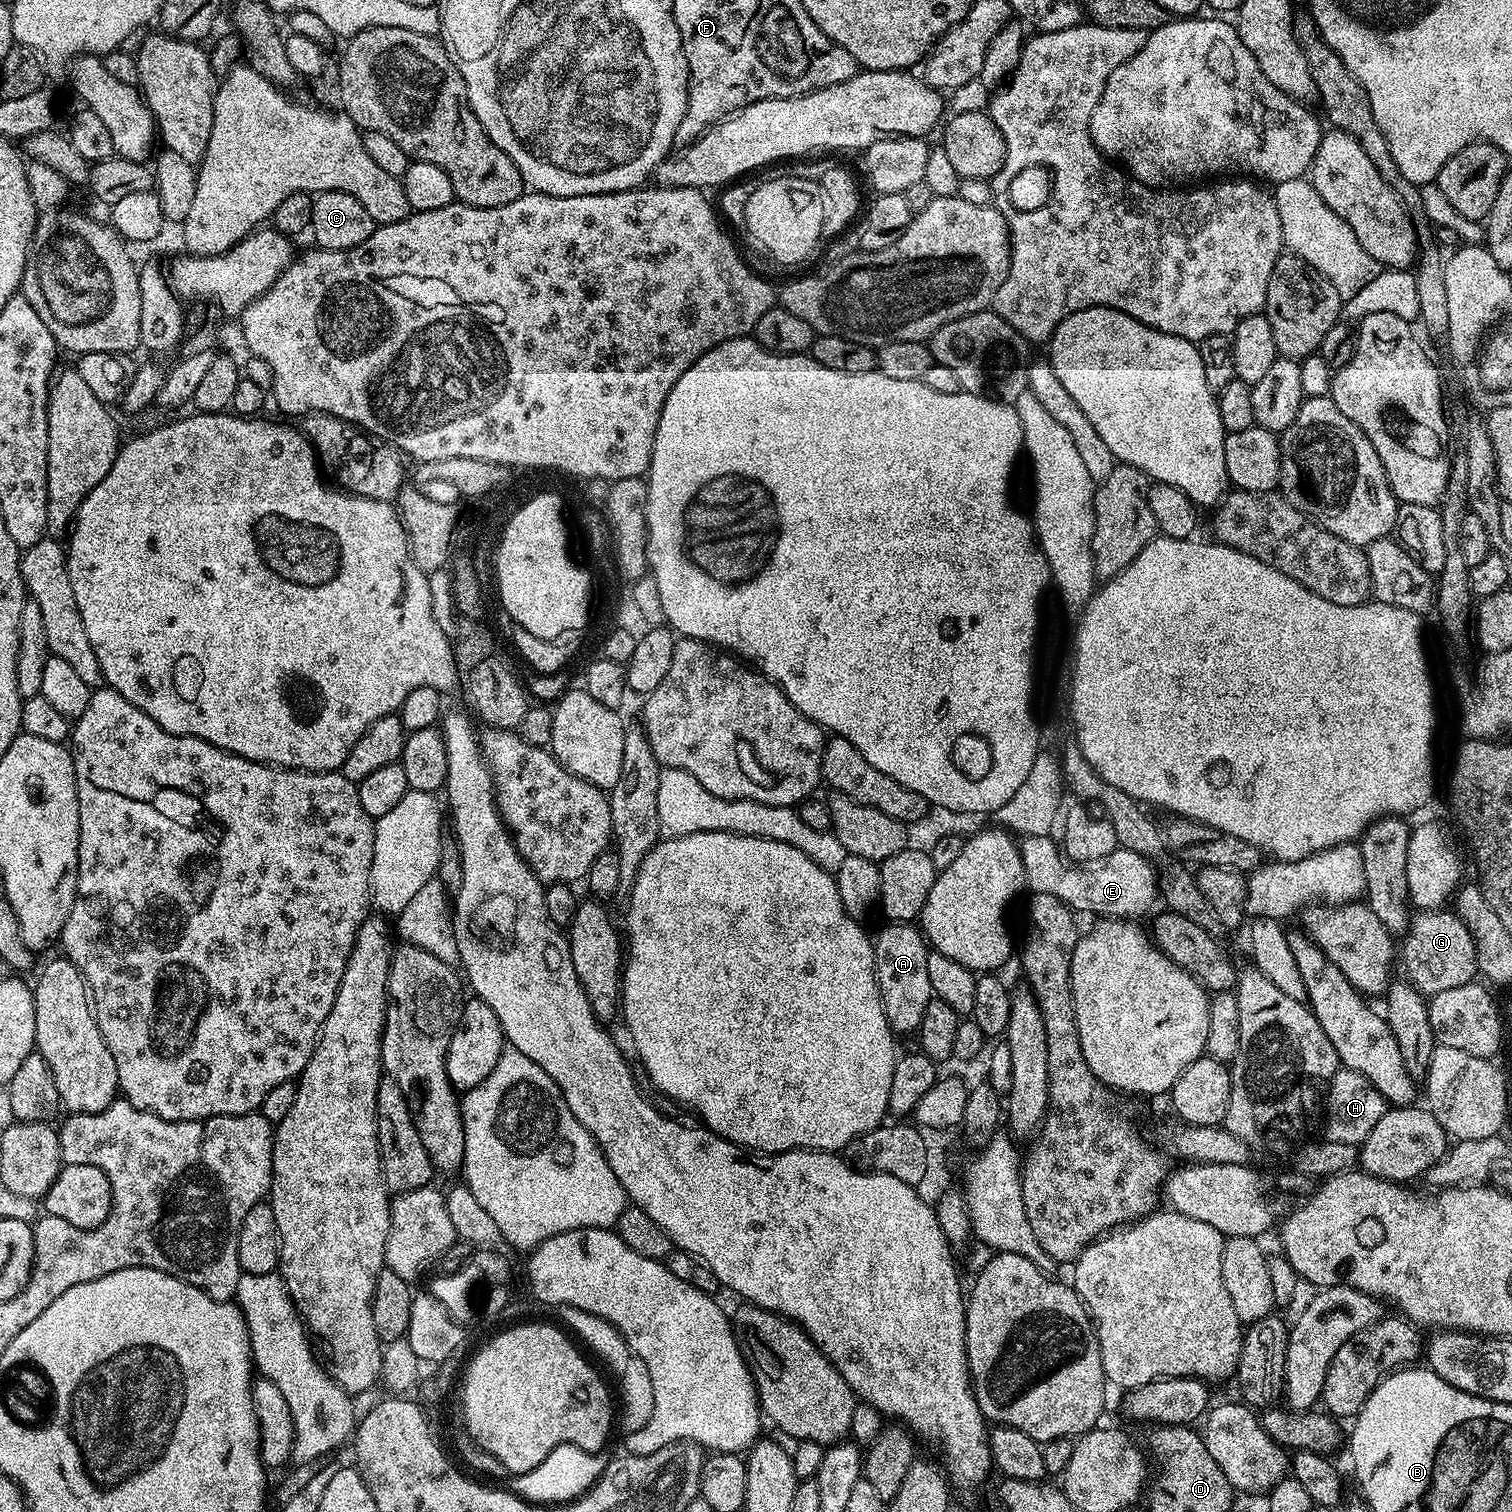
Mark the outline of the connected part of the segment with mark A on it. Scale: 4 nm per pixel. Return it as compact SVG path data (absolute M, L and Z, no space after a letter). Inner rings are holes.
M888 922L880 933L875 933L874 947L876 949L876 981L880 997L884 1003L884 1013L888 1016L888 1024L893 1033L915 1033L922 1022L922 1016L926 1014L926 1006L934 999L930 986L930 973L926 971L926 958L930 951L930 945L924 939L923 932L912 922Z

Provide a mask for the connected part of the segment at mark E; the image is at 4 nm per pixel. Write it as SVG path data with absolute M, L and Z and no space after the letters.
M1051 835L1047 836L1025 836L1019 841L1020 857L1024 867L1024 879L1027 887L1033 893L1054 894L1062 902L1066 902L1073 913L1093 912L1096 918L1140 918L1143 912L1152 908L1152 903L1158 900L1158 872L1152 869L1153 861L1134 850L1118 846L1109 856L1103 860L1093 863L1091 866L1081 866L1070 862L1064 855L1061 845L1056 844Z

